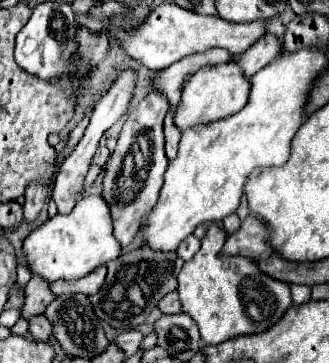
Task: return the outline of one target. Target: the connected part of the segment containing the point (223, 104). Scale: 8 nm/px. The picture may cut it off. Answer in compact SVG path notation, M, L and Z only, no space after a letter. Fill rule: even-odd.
M235 60L225 64L205 66L199 72L195 72L187 82L187 86L183 88L183 96L175 112L175 124L179 128L191 128L197 124L209 124L213 120L231 116L247 104L249 92L251 92L251 82Z

